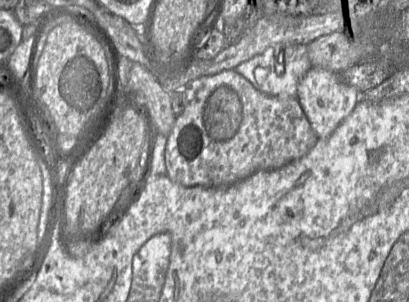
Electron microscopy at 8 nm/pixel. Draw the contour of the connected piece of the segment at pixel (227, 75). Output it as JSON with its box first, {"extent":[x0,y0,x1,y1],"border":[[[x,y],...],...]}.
{"extent":[165,69,319,188],"border":[[[234,69],[194,79],[183,92],[184,110],[167,136],[165,165],[166,175],[184,187],[223,188],[258,171],[280,169],[305,156],[319,139],[296,96],[265,94]]]}

